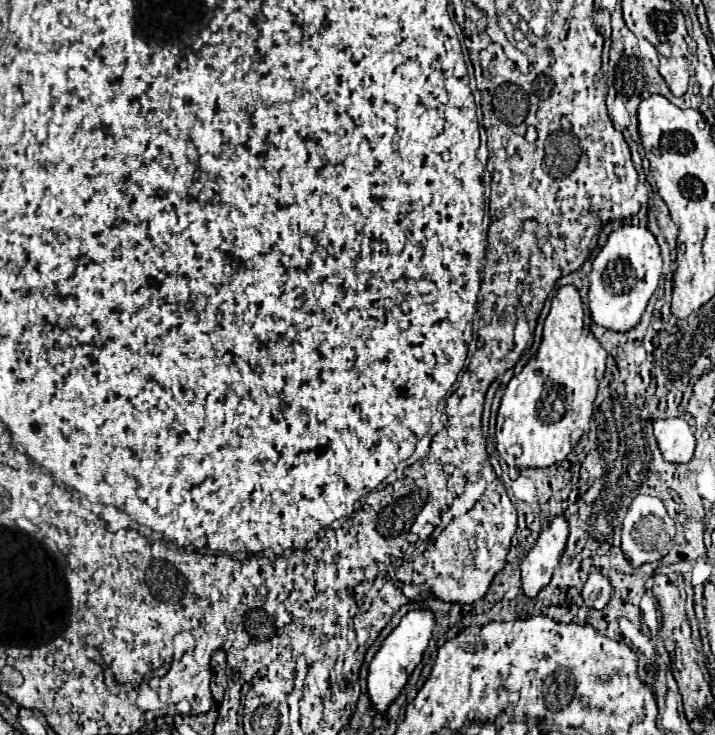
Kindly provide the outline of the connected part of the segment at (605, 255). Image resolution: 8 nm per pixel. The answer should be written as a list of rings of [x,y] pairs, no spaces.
[[[621,225],[609,233],[607,243],[593,261],[589,275],[589,309],[591,319],[613,331],[633,329],[661,279],[661,249],[655,235],[645,225]]]

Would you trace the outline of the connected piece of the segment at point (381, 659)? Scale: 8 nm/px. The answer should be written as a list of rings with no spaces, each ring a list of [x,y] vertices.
[[[413,609],[401,619],[401,623],[393,629],[393,633],[383,641],[381,649],[377,651],[377,655],[373,657],[373,661],[369,665],[369,677],[367,677],[367,691],[369,691],[375,711],[379,711],[379,713],[387,711],[389,705],[397,699],[397,695],[405,687],[409,675],[421,663],[427,643],[431,641],[433,629],[435,629],[435,613],[429,609],[423,609],[423,611]]]

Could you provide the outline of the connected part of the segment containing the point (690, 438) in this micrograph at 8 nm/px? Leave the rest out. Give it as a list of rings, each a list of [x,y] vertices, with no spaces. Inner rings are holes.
[[[659,419],[653,423],[659,451],[669,463],[689,463],[695,451],[695,435],[685,419]]]

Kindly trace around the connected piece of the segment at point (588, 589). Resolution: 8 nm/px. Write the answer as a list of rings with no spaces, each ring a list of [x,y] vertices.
[[[601,571],[591,573],[585,587],[583,587],[583,601],[593,609],[603,609],[613,595],[613,585],[609,577],[605,577]]]

